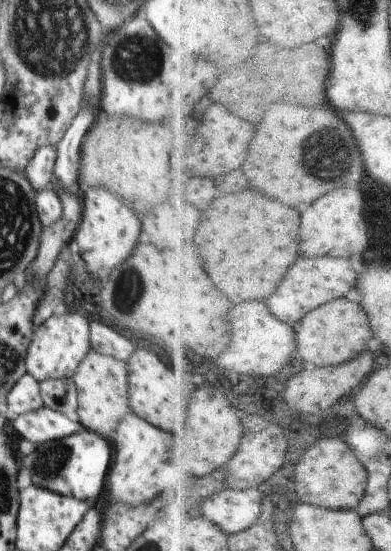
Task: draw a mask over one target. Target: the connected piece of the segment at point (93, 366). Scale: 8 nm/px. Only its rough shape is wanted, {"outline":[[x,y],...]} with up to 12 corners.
{"outline":[[90,350],[72,376],[79,423],[113,435],[130,412],[125,362]]}

